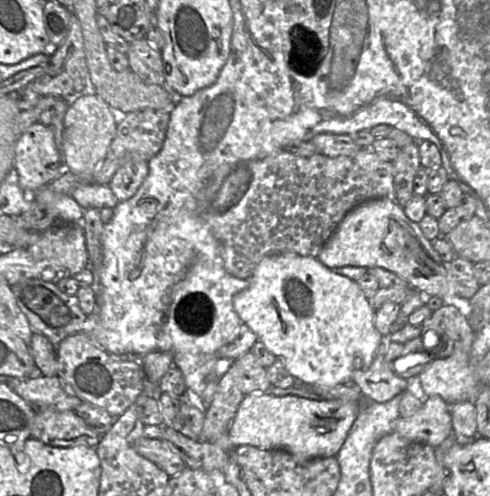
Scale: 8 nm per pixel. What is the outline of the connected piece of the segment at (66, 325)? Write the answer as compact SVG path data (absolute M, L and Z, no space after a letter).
M26 279L11 287L33 333L46 336L57 346L67 336L82 331L87 315L81 310L77 295L67 295L60 291L57 284L41 279Z

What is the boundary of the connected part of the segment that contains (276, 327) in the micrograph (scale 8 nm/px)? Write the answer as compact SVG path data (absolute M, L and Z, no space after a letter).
M292 252L264 257L254 269L249 286L233 296L233 307L242 323L258 337L266 349L280 360L298 384L333 387L350 384L355 359L362 359L362 370L371 366L384 336L375 328L375 311L358 284L334 273L317 258Z

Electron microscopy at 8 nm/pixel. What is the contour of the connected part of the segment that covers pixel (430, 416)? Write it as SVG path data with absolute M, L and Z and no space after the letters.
M439 395L428 396L413 416L399 417L394 432L436 448L453 434L450 405Z

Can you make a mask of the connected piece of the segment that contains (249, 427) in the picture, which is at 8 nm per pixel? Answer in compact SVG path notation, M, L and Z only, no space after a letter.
M250 393L242 399L228 435L234 447L250 445L262 450L285 450L297 461L336 457L359 411L360 404L356 402Z

